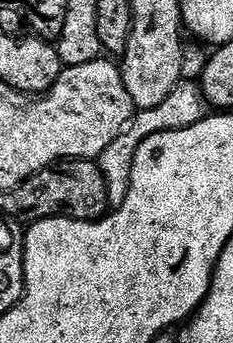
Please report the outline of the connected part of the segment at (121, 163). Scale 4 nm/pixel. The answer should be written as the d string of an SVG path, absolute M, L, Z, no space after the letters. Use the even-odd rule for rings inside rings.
M182 79L161 105L140 109L119 134L119 138L115 138L115 142L111 142L111 146L107 146L107 150L103 150L103 154L99 157L99 163L103 170L103 178L107 182L107 198L110 205L120 206L127 198L127 190L131 186L131 166L135 162L135 150L139 150L139 146L143 146L143 142L147 142L147 138L151 138L151 134L183 130L195 126L200 120L205 119L211 105L206 100L200 83L196 79L189 79Z

